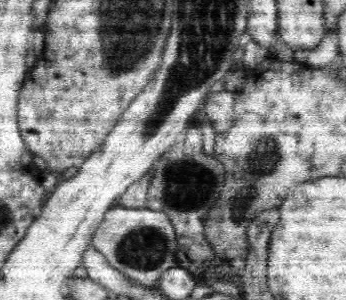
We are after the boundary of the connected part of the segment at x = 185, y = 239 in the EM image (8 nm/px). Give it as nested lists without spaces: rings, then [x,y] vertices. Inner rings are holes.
[[[195,122],[185,130],[184,135],[176,142],[175,146],[171,146],[166,154],[161,156],[160,160],[154,165],[155,174],[150,180],[146,200],[147,209],[155,210],[156,212],[165,213],[174,226],[176,239],[178,240],[178,249],[176,252],[176,265],[184,270],[187,270],[194,277],[202,276],[216,277],[215,268],[209,265],[210,260],[215,257],[215,250],[211,247],[211,243],[205,238],[205,225],[203,220],[207,217],[207,213],[219,201],[219,196],[225,184],[226,171],[219,163],[215,156],[207,156],[203,153],[203,136],[198,123]]]

